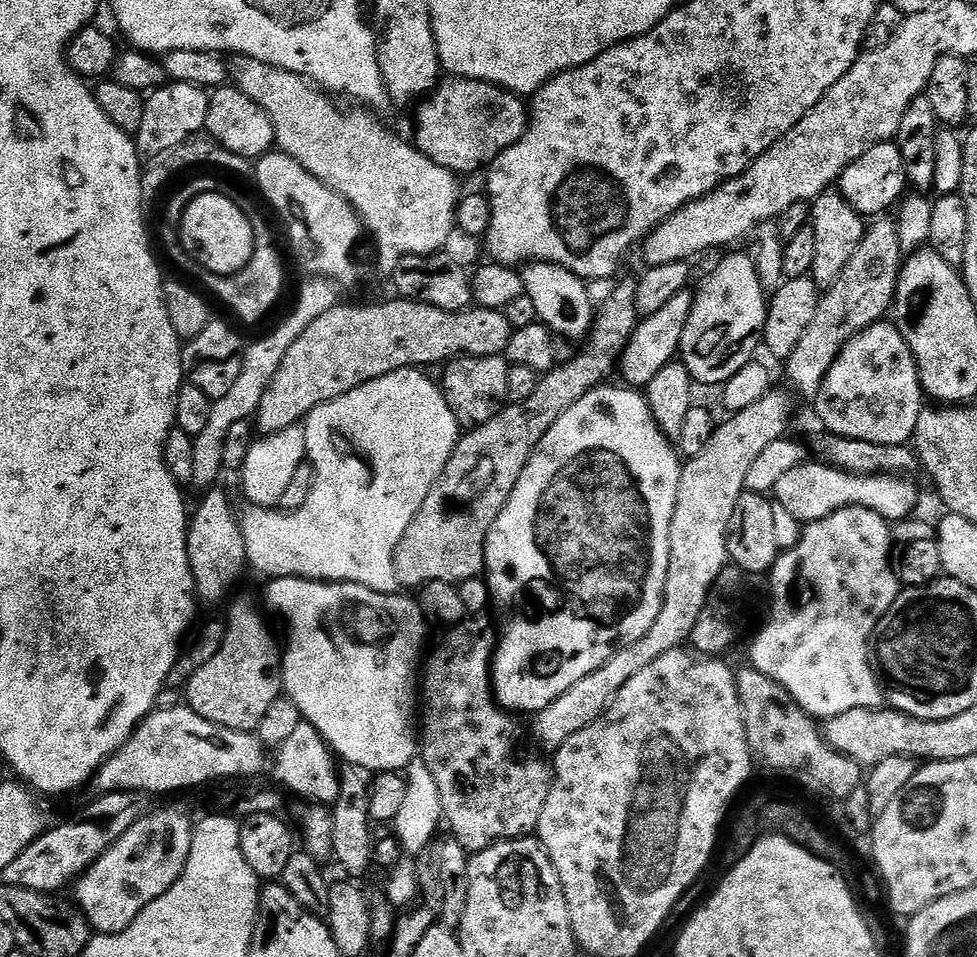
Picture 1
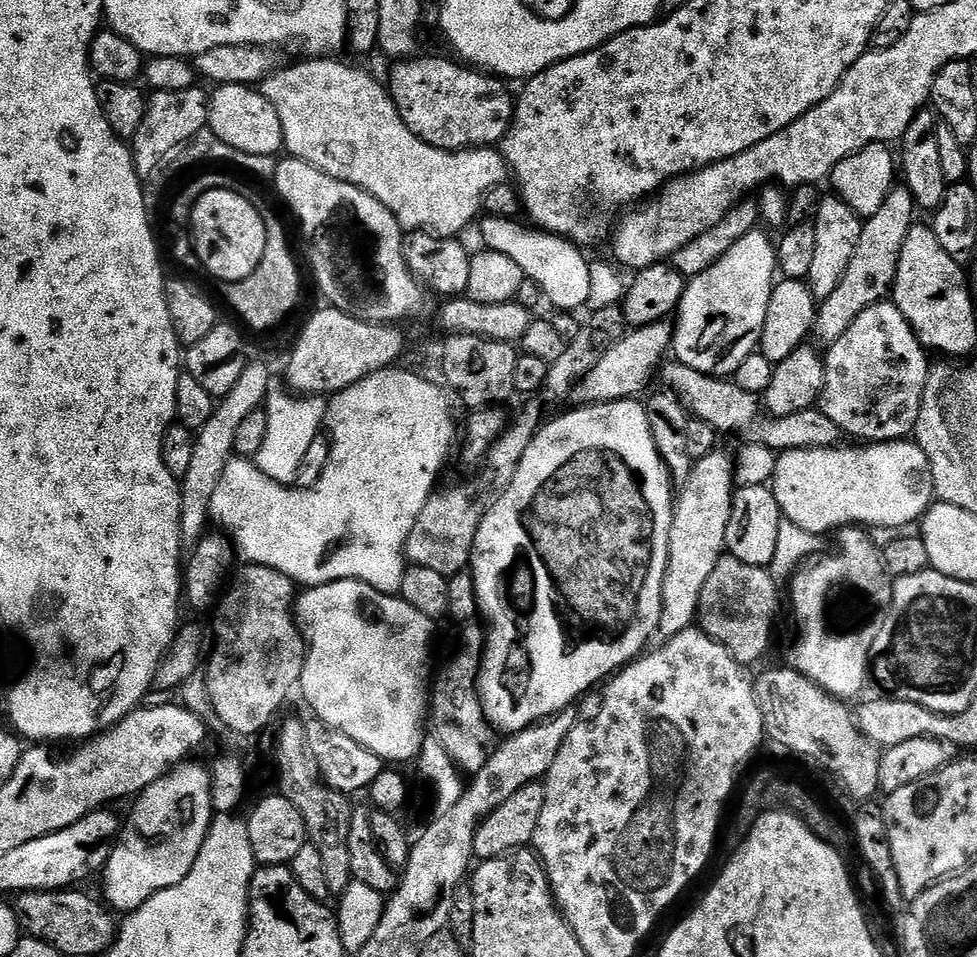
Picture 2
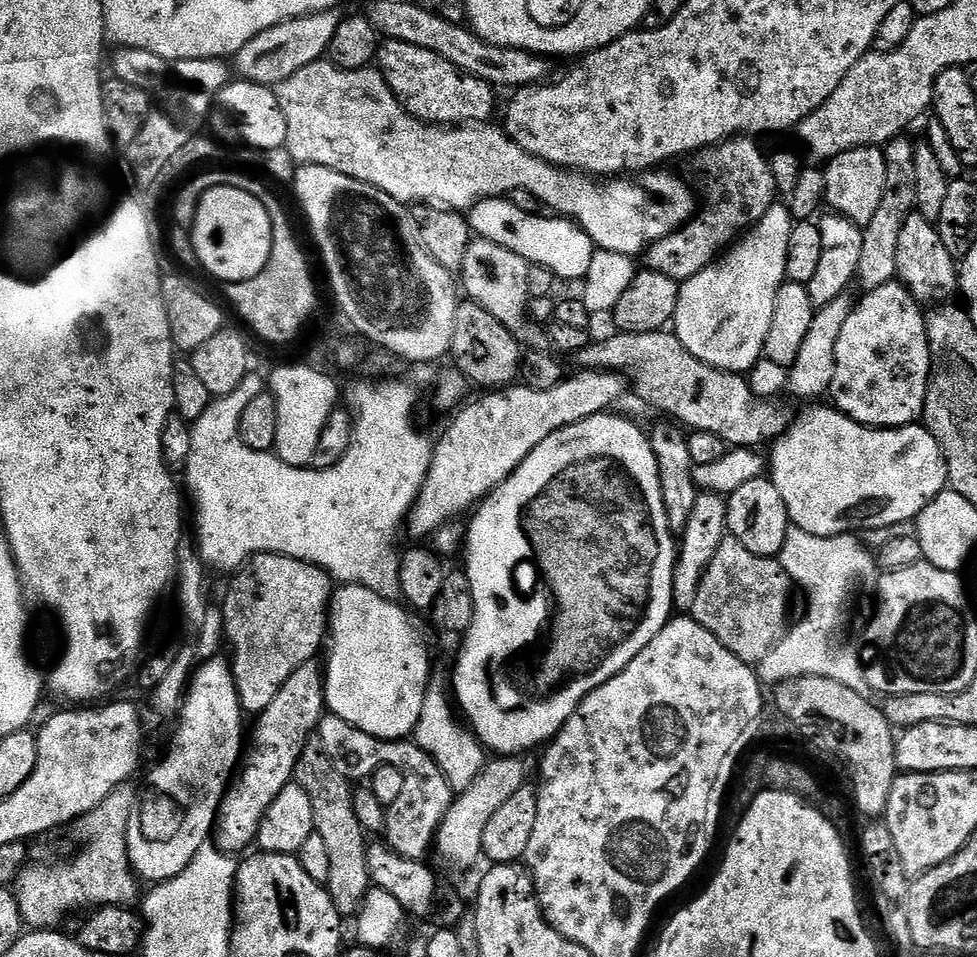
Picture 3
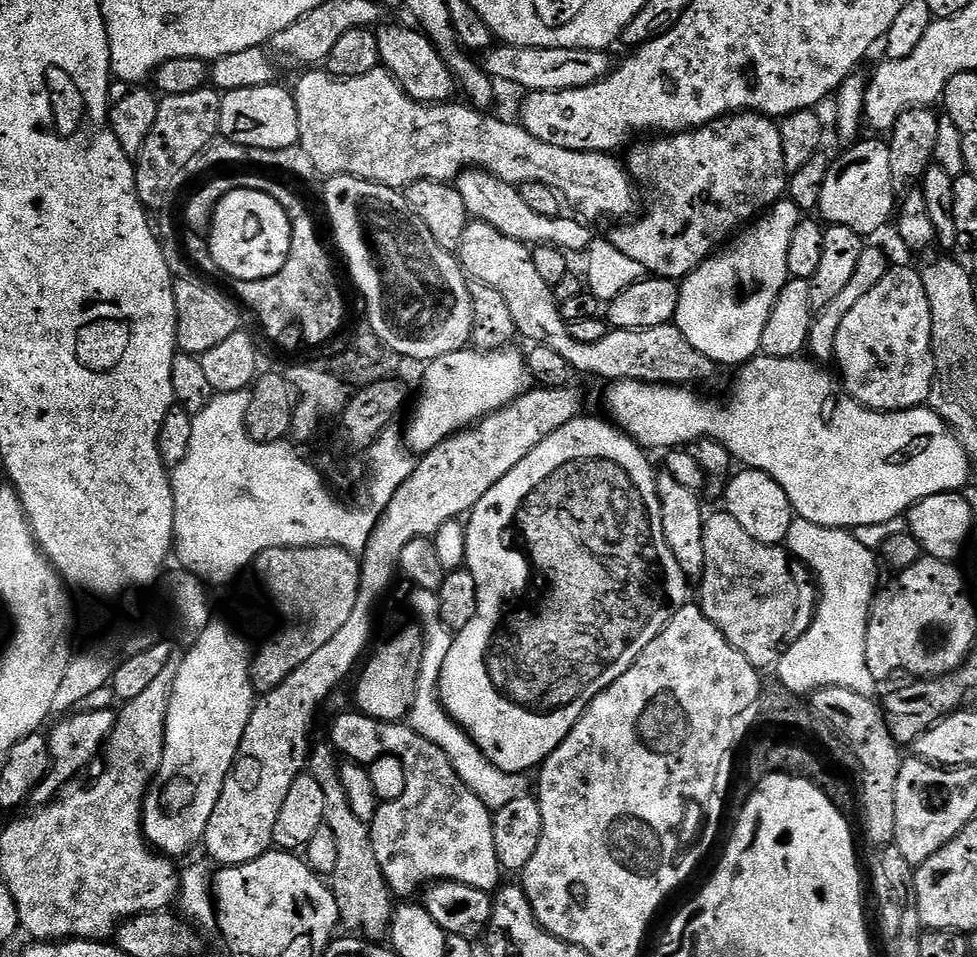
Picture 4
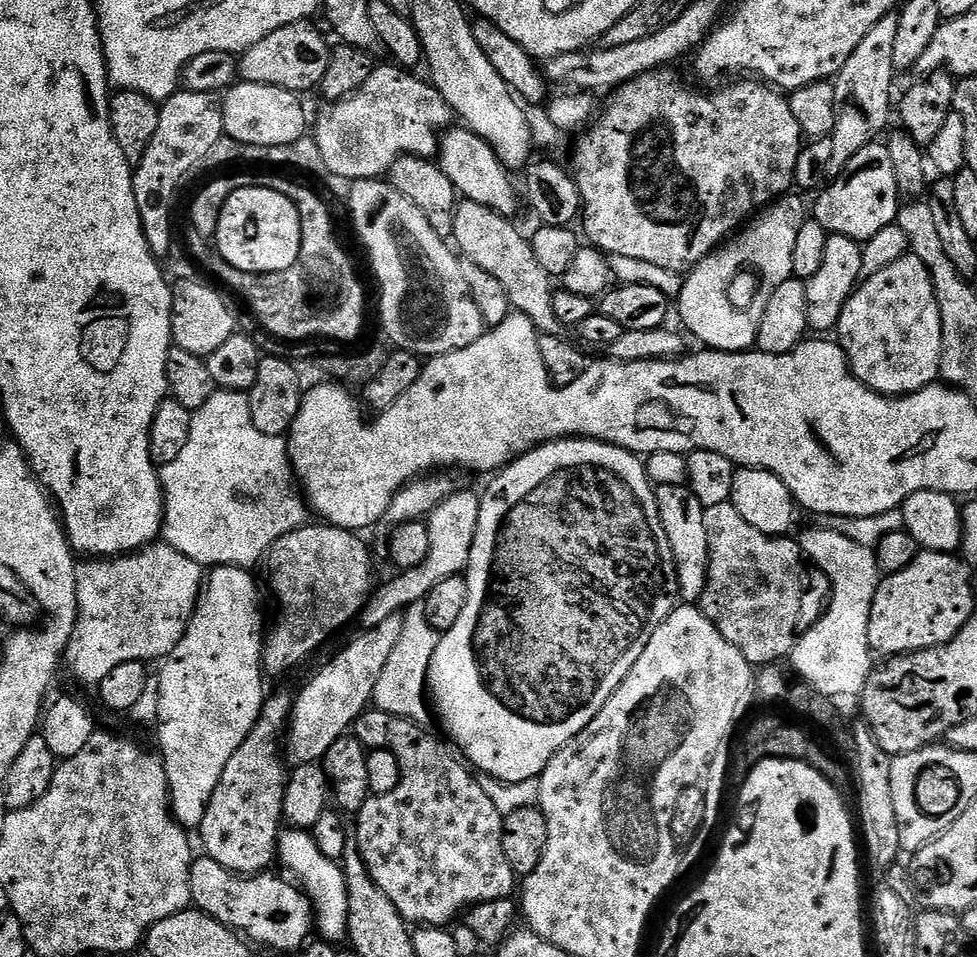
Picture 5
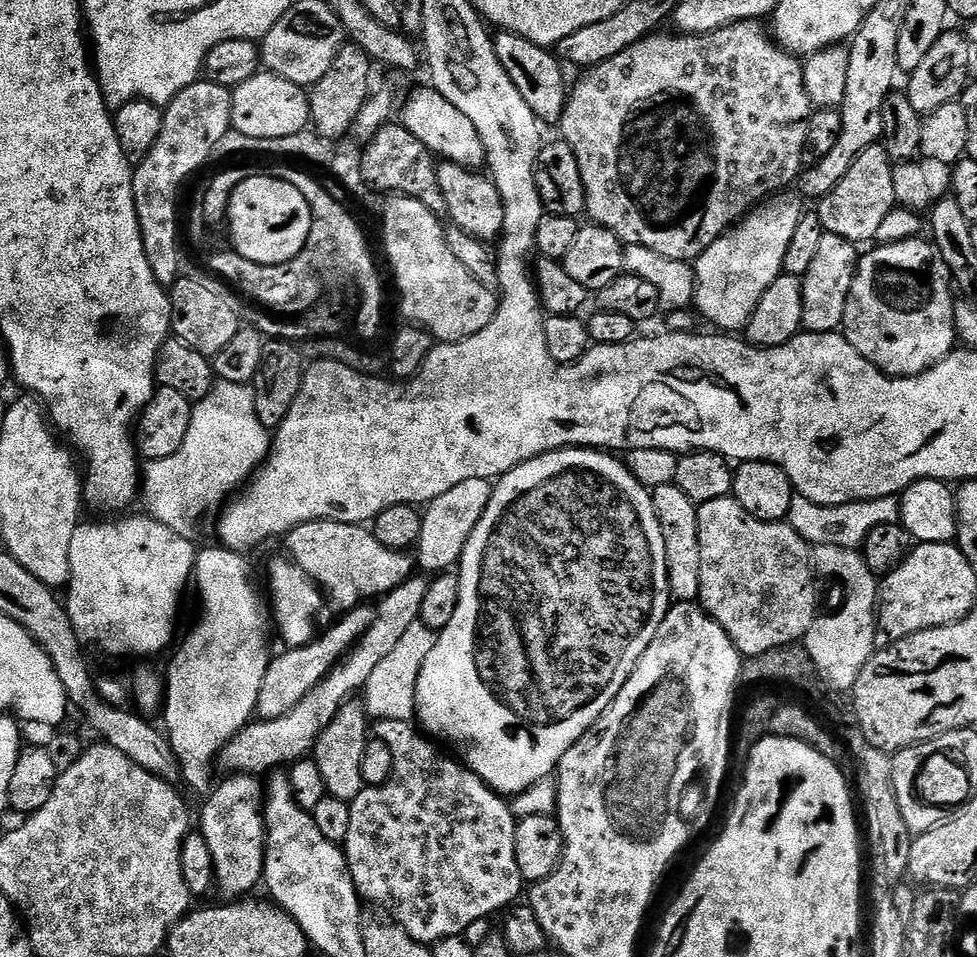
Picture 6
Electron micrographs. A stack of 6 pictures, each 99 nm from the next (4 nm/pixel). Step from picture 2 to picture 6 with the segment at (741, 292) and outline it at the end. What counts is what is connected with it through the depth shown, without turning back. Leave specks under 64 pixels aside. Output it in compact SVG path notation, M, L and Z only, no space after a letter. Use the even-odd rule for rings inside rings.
M785 190L769 196L739 224L719 236L694 261L694 308L703 319L705 316L720 330L747 329L748 320L758 302L762 302L762 294L766 294L766 290L770 290L773 282L784 272L786 254L790 250L790 242L794 242L794 230L798 230L798 222L806 214L804 204L805 197L796 190Z

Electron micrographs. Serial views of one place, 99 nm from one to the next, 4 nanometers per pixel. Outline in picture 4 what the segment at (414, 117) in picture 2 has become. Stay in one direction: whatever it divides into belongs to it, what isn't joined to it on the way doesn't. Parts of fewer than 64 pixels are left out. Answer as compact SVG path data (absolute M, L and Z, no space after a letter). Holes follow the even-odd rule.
M384 22L375 29L381 65L392 73L411 100L416 100L419 104L443 104L451 101L455 97L452 95L458 92L452 69L440 55L435 44L423 32L412 28Z

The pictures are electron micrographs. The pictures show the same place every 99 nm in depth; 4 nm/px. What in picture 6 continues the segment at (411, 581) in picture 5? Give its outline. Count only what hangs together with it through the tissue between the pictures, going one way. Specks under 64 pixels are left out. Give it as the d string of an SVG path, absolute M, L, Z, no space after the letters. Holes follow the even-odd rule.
M470 478L470 482L462 482L454 486L454 490L446 490L442 498L432 501L423 509L420 539L414 554L421 573L444 574L459 565L460 555L464 553L470 534L474 534L482 514L486 514L493 487L491 480ZM365 602L359 608L352 609L351 612L343 613L342 618L329 632L317 635L311 643L301 648L290 648L281 651L281 656L273 655L268 661L266 678L262 678L262 690L258 694L258 706L256 716L260 720L277 720L284 714L290 714L298 702L327 678L328 673L344 659L349 648L356 643L360 637L374 626L376 621L376 608L371 603Z

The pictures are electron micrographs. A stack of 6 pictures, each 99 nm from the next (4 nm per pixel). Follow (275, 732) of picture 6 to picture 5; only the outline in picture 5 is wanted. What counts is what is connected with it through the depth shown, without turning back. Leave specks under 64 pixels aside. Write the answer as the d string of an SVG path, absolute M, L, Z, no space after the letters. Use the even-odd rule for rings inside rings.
M403 615L386 618L379 626L361 631L360 637L341 654L337 660L332 660L304 689L300 697L295 697L292 705L292 719L286 729L286 760L289 765L297 764L319 764L324 756L338 742L338 738L349 735L350 729L355 725L356 719L368 711L372 704L374 686L378 686L378 677L382 675L382 669L390 654L394 654L394 645L398 643L398 637L402 635L404 625Z

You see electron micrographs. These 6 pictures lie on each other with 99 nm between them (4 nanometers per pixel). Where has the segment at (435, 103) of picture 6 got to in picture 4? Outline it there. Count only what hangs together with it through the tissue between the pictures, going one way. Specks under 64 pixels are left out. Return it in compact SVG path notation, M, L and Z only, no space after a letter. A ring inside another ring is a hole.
M468 168L461 172L456 177L454 186L462 194L462 202L466 202L469 217L494 226L494 230L506 234L506 238L520 240L529 246L553 244L556 248L563 248L568 254L580 251L583 253L594 239L594 233L588 229L591 227L579 219L571 220L567 214L558 216L534 214L534 210L530 210L530 206L522 202L522 194L517 185L507 184L505 180L499 180L497 176L483 172L480 168Z

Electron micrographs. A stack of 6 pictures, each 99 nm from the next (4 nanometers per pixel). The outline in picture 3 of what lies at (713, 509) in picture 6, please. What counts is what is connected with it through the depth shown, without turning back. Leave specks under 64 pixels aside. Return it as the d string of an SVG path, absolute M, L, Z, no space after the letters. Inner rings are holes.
M728 534L714 550L714 558L710 558L710 566L704 571L690 615L706 626L730 654L756 666L786 632L788 595L792 590L794 584L782 574L779 559L750 554L742 542Z

